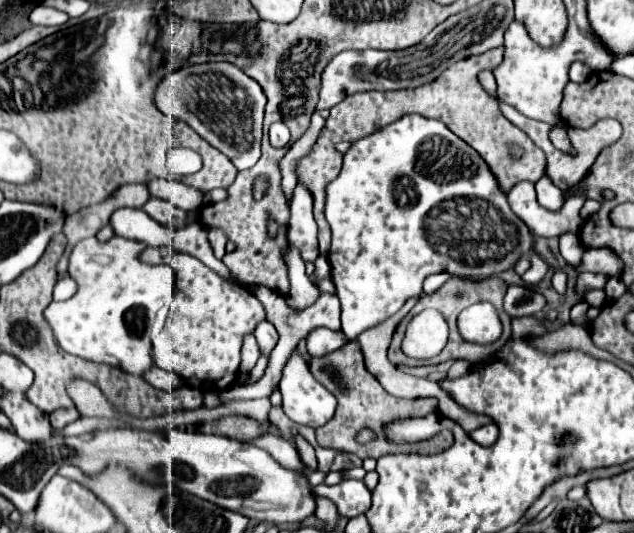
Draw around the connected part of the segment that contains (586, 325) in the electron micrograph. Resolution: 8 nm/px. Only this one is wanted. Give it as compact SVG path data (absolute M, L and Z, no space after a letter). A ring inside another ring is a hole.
M585 301L577 303L577 305L571 309L573 325L579 325L579 327L583 327L583 329L591 329L591 323L593 323L593 321L587 317L587 309L589 309L589 305L587 305Z

